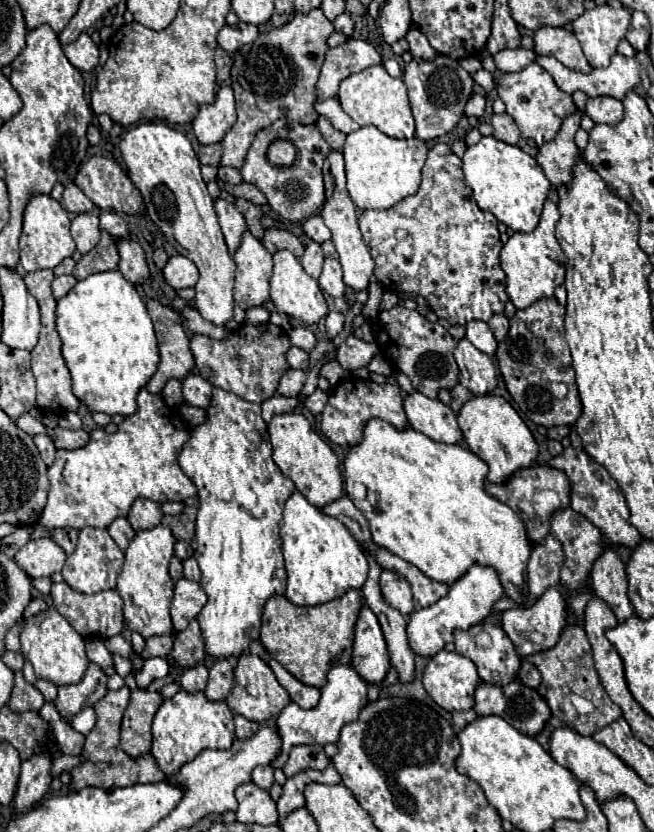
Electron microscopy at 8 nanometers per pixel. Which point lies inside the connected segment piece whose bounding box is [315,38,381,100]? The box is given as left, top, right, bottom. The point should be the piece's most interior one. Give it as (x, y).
(355, 55)

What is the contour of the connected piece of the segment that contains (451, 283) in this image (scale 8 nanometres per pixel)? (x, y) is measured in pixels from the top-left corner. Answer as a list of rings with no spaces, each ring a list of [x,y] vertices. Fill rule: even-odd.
[[[435,144],[429,150],[417,194],[403,198],[387,210],[365,210],[359,216],[359,228],[375,260],[375,278],[385,290],[423,296],[431,310],[449,324],[465,326],[469,320],[487,322],[493,314],[503,314],[509,296],[505,292],[505,272],[499,266],[501,240],[497,218],[477,206],[463,178],[461,158],[451,152],[449,144]]]

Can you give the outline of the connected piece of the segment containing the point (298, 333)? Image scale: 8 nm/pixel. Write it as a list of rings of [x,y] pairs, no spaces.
[[[291,328],[289,332],[287,332],[287,336],[289,336],[289,342],[293,344],[293,346],[297,346],[297,348],[301,348],[301,350],[305,350],[305,352],[309,352],[313,346],[315,346],[315,336],[313,336],[313,332],[311,330],[307,330],[307,328]]]

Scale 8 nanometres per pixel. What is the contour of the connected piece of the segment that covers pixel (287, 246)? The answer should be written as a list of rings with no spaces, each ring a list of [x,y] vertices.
[[[275,228],[267,230],[265,232],[265,238],[263,238],[263,246],[271,254],[275,254],[279,250],[289,250],[295,258],[301,258],[303,256],[303,246],[301,246],[299,238],[293,236],[291,232],[287,232],[287,230],[275,230]]]

